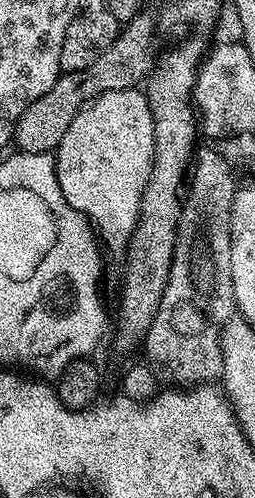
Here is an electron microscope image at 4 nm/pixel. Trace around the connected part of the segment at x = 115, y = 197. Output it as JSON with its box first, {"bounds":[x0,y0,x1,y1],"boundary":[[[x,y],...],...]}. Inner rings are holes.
{"bounds":[56,87,156,252],"boundary":[[[131,87],[102,93],[87,107],[83,107],[74,117],[74,121],[70,121],[66,137],[62,137],[56,147],[56,176],[62,189],[62,197],[66,197],[71,207],[90,220],[99,242],[107,250],[109,247],[112,251],[127,252],[128,242],[140,220],[142,193],[150,181],[155,156],[156,134],[148,96],[143,90]]]}

